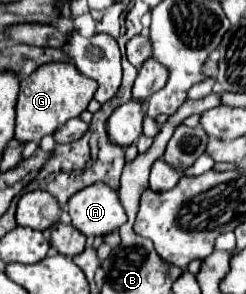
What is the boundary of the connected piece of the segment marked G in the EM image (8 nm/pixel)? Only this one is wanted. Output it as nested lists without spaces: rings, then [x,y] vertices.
[[[50,62],[42,64],[32,76],[20,82],[20,94],[16,102],[16,140],[18,142],[40,142],[42,136],[52,134],[66,120],[86,110],[88,102],[96,92],[96,82],[76,70],[72,62]]]

